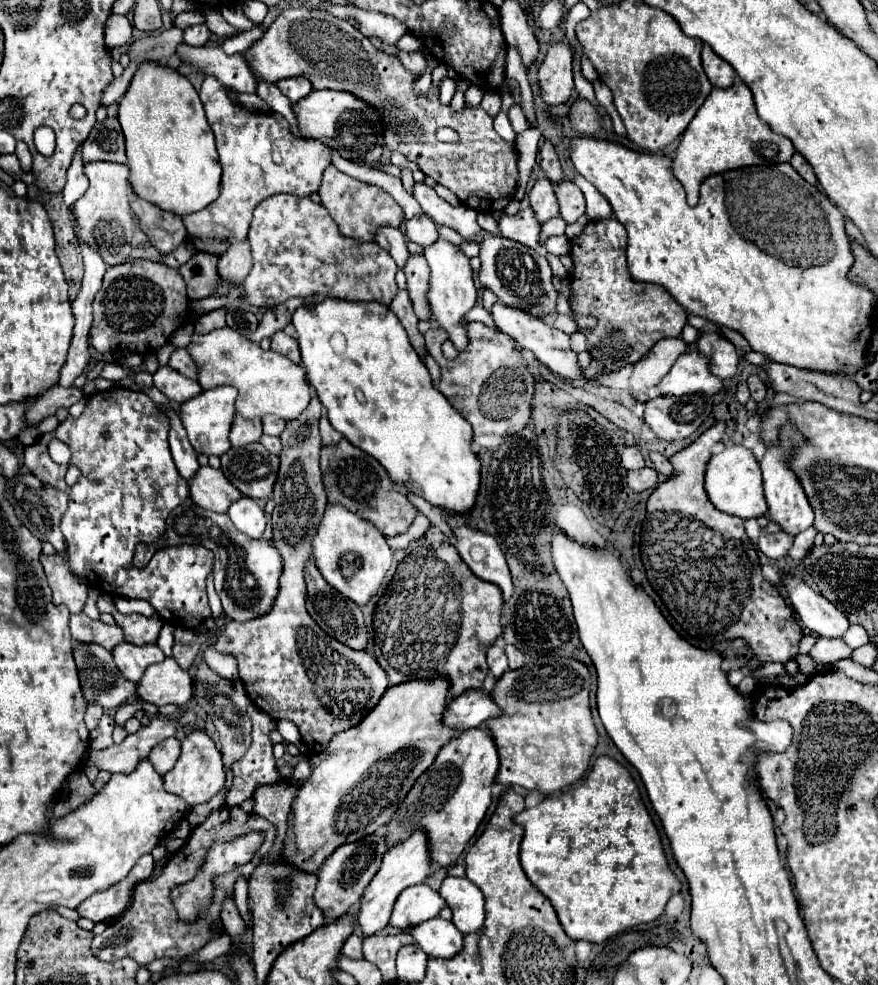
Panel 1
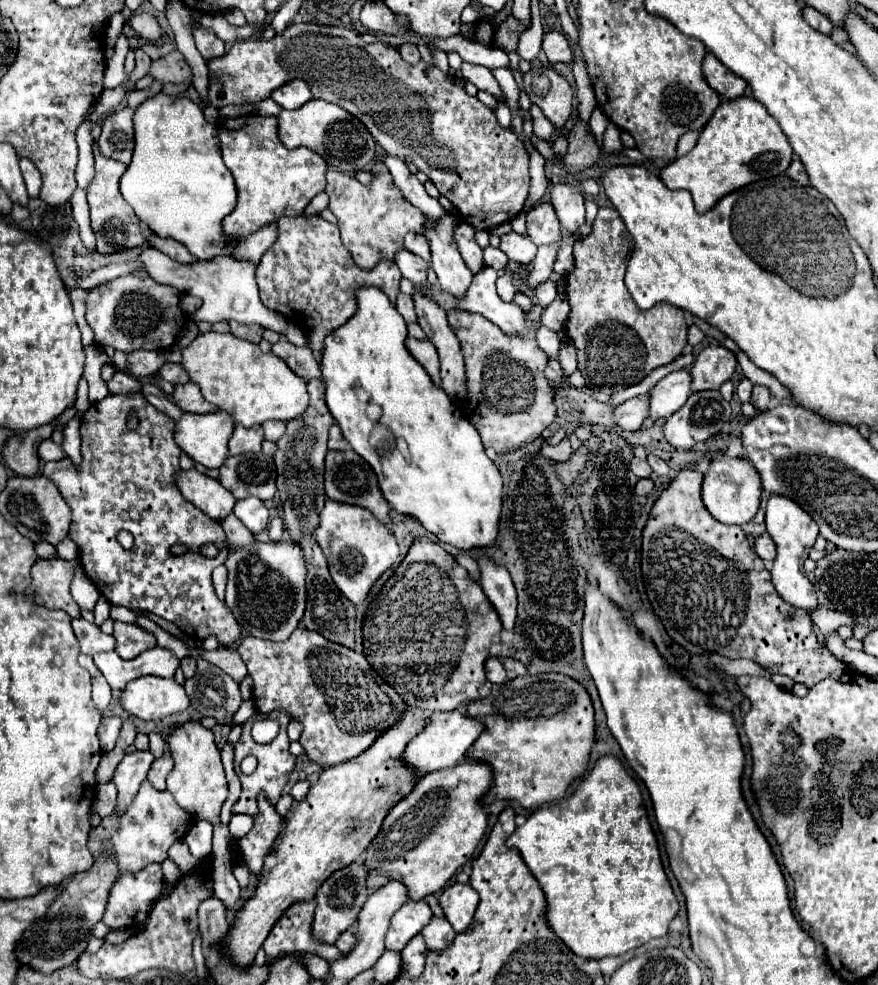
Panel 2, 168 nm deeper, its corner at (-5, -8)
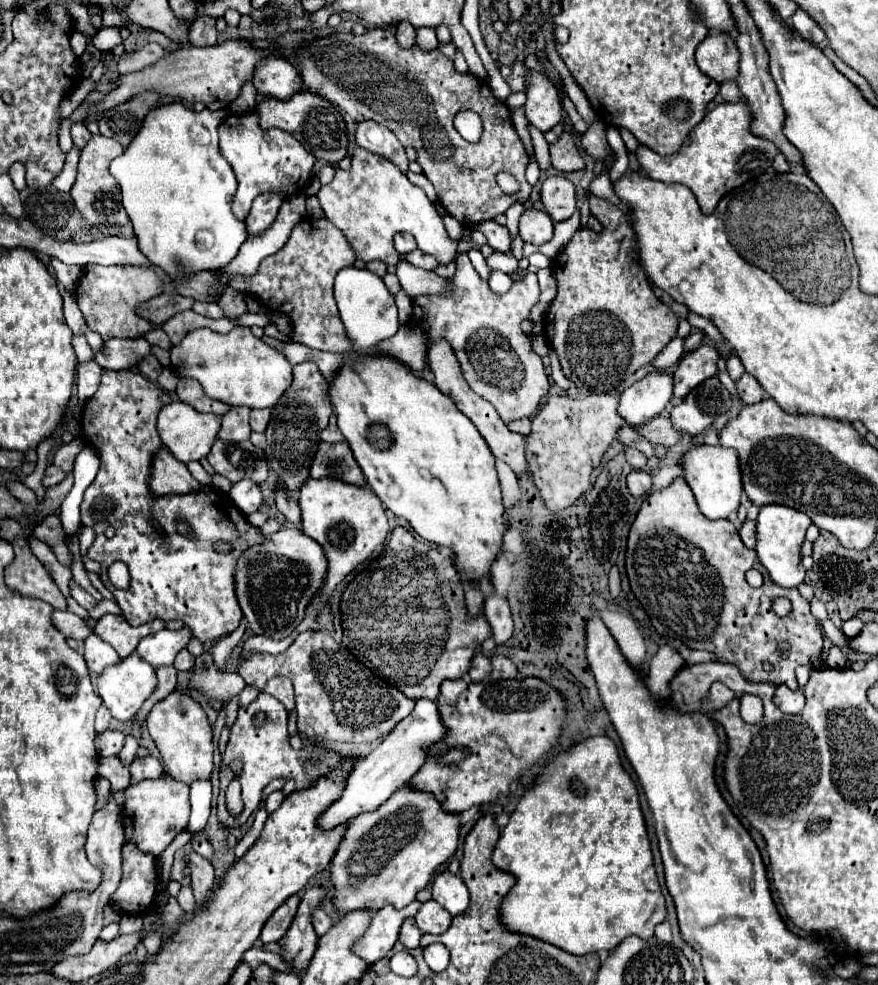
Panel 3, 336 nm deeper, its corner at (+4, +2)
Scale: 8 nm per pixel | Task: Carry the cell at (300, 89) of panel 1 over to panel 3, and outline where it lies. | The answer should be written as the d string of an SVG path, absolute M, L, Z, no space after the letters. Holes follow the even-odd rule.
M266 58L256 66L252 78L256 90L276 100L290 100L302 88L300 74L284 58Z

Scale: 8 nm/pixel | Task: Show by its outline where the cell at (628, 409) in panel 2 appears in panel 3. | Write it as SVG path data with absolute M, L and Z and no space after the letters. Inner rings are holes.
M602 394L602 396L588 396L584 400L574 400L566 396L552 396L546 400L546 404L538 410L538 414L532 418L532 432L526 438L526 460L532 472L532 478L536 486L542 492L542 498L546 500L546 506L550 510L562 510L570 506L576 498L580 498L590 488L590 472L600 464L606 448L618 434L618 430L624 426L622 416L618 414L618 396Z

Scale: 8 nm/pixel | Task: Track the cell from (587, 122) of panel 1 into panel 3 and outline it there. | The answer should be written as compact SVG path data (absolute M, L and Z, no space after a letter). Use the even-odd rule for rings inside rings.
M564 132L558 138L558 142L550 146L550 158L552 158L552 166L558 172L574 172L574 170L584 168L584 158L582 158L580 150L576 148L572 134L568 134L568 132Z

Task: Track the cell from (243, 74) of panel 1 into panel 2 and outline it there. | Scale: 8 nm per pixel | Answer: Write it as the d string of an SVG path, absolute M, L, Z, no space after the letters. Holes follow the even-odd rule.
M173 50L167 56L155 60L147 72L149 76L153 76L159 82L173 82L173 84L181 84L181 82L191 82L191 70L183 58L181 52Z

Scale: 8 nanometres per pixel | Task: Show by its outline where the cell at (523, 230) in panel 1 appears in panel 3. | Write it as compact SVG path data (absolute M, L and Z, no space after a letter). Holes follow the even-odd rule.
M486 220L486 222L478 224L476 228L484 232L484 236L488 238L488 244L494 250L498 250L502 254L508 254L508 256L512 254L512 238L510 238L510 232L508 232L506 226L496 224L494 220Z

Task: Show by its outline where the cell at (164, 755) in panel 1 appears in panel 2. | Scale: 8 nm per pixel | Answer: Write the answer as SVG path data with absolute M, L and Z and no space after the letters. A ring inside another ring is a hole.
M163 754L161 758L157 758L151 764L151 770L147 774L147 780L157 788L157 790L165 790L165 778L173 768L173 758L169 754Z

